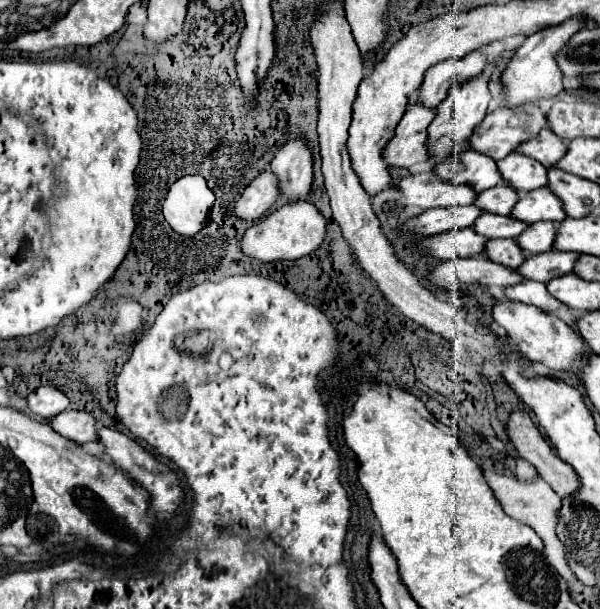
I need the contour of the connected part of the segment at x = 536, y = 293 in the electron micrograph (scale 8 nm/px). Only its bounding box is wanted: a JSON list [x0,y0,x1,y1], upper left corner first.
[504,281,580,325]

